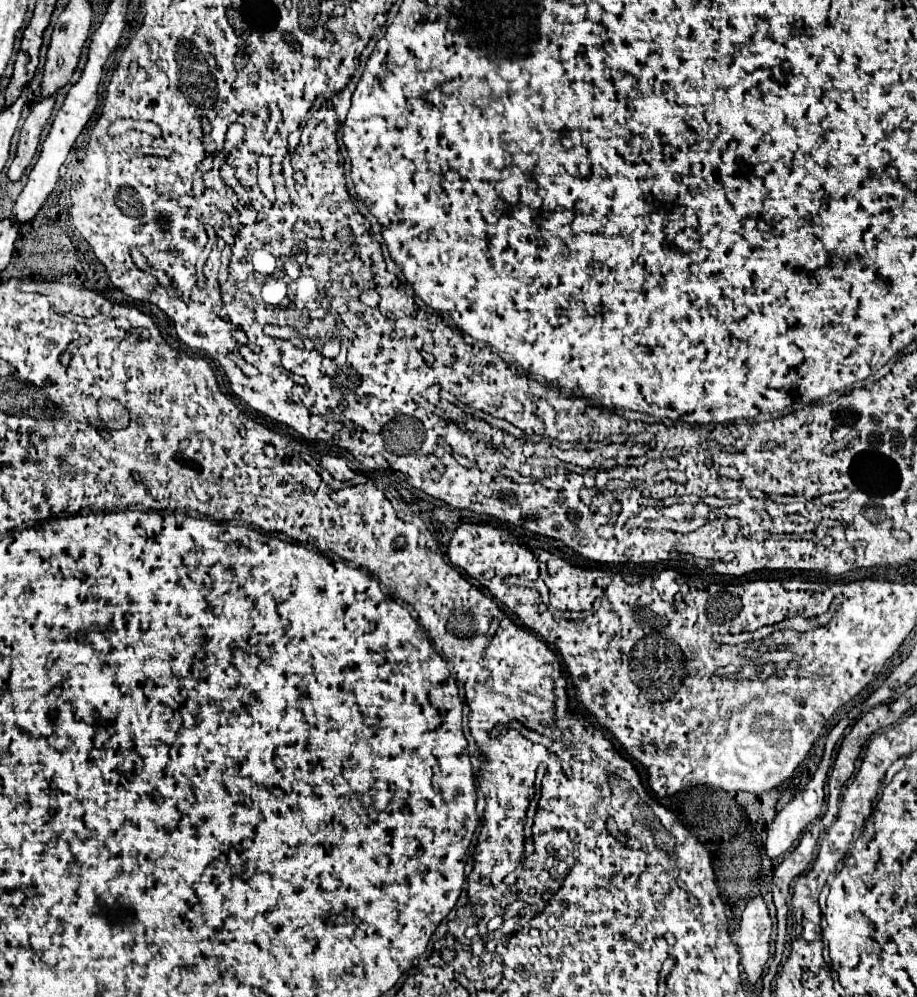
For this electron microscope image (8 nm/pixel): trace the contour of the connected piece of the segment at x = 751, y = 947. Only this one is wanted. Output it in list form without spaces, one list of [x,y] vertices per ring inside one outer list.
[[[757,895],[749,899],[741,917],[739,939],[737,939],[741,963],[749,981],[757,981],[763,975],[763,967],[769,959],[771,927],[773,921],[763,903],[763,897]]]

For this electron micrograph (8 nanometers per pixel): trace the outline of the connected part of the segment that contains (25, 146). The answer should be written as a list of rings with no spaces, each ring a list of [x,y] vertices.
[[[47,97],[47,99],[37,101],[31,107],[31,113],[27,115],[27,119],[23,123],[23,129],[19,133],[19,143],[17,143],[15,159],[11,161],[9,171],[7,171],[7,175],[9,175],[11,181],[21,179],[25,167],[33,161],[35,151],[39,147],[39,135],[41,135],[45,123],[47,123],[47,119],[51,117],[53,105],[55,105],[55,97]]]

